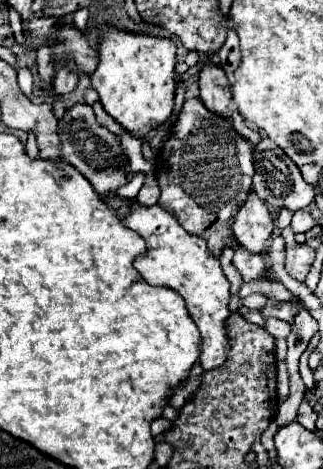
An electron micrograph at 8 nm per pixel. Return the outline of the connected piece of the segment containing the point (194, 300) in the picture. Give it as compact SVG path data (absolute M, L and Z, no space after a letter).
M137 203L135 207L119 209L117 215L129 229L137 231L147 243L147 255L137 257L137 261L135 261L135 269L141 273L141 277L149 285L169 287L185 299L191 319L195 321L195 325L201 331L201 337L203 337L201 367L205 371L221 367L227 361L227 355L231 349L229 335L225 329L225 321L231 315L231 311L229 311L231 293L229 293L229 281L223 275L223 269L221 269L217 257L213 257L213 253L209 253L209 249L201 237L185 233L185 229L181 229L179 221L175 221L173 213L161 209L159 205L145 207L145 205Z

